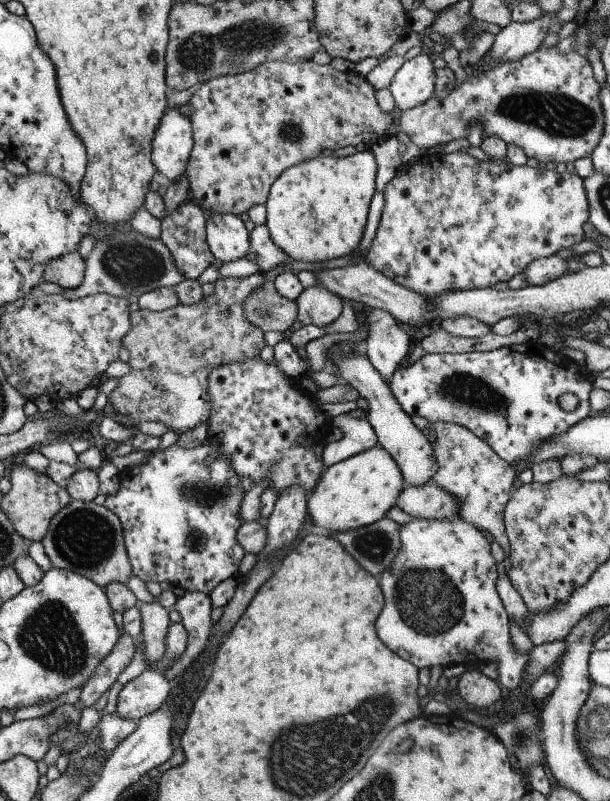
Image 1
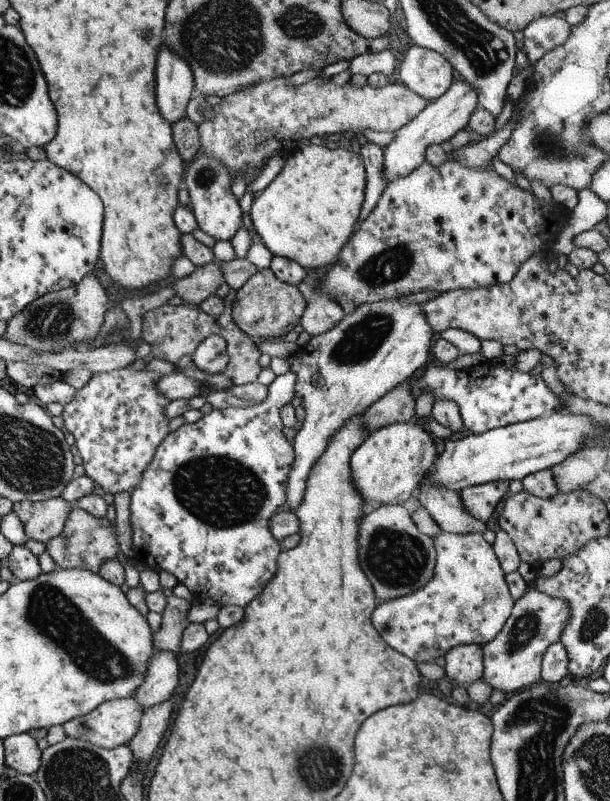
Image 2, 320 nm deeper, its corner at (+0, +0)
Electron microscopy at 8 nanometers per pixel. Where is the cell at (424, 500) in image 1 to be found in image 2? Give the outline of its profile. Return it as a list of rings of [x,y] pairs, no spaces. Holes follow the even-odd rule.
[[[509,481],[486,482],[480,485],[471,485],[462,488],[458,495],[462,500],[465,510],[476,519],[486,521],[497,502],[505,496]]]

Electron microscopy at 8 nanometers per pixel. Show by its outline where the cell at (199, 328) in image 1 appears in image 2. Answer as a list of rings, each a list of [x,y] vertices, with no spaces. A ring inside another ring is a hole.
[[[230,288],[227,296],[222,299],[224,302],[223,310],[216,317],[209,316],[199,309],[189,309],[182,305],[175,306],[168,303],[147,311],[143,315],[140,340],[149,344],[149,356],[168,360],[176,368],[176,372],[181,372],[186,377],[195,379],[197,383],[203,383],[206,386],[205,395],[217,390],[225,391],[235,385],[252,383],[261,370],[257,363],[260,352],[251,338],[232,321],[231,307],[235,298],[234,294],[235,291]],[[211,335],[219,335],[226,342],[228,361],[219,374],[207,375],[193,364],[192,354],[197,345]]]

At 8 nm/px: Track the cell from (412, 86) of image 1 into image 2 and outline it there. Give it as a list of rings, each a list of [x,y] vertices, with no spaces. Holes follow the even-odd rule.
[[[414,45],[400,57],[399,82],[424,99],[434,101],[452,83],[453,68],[438,52]]]

